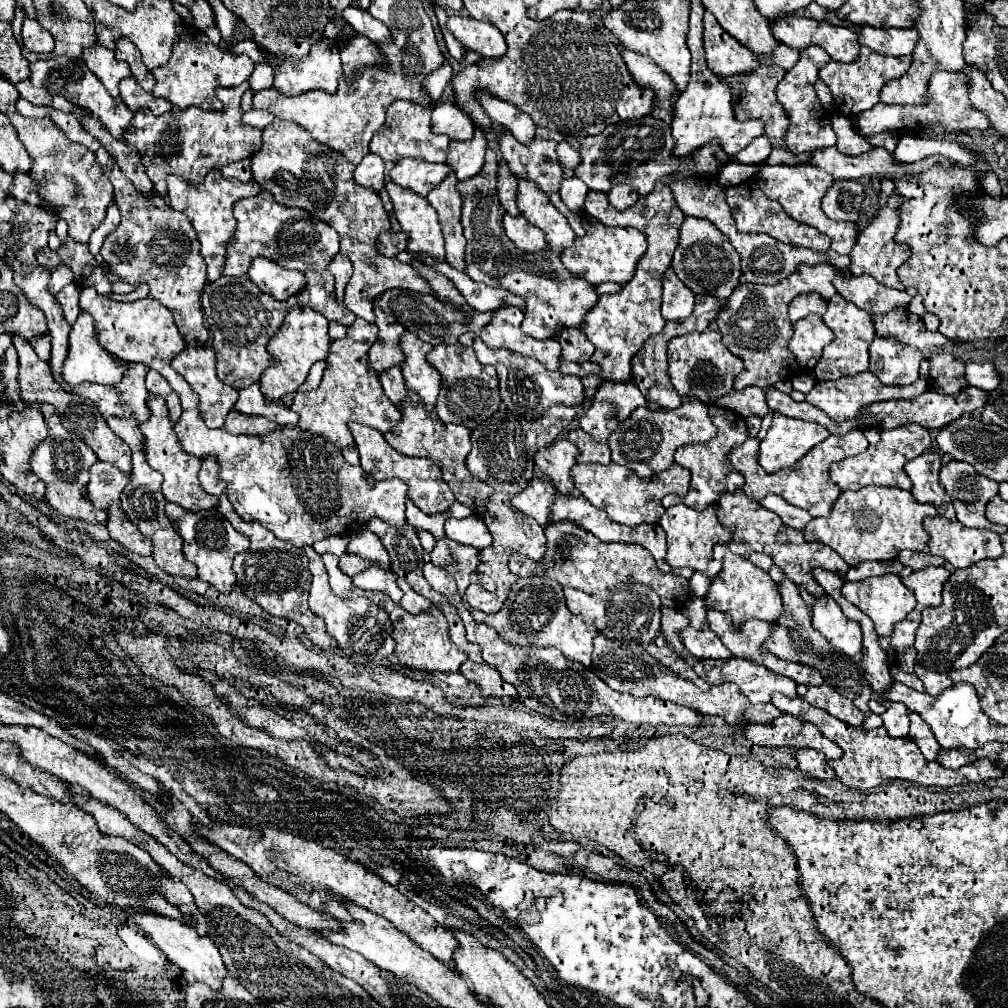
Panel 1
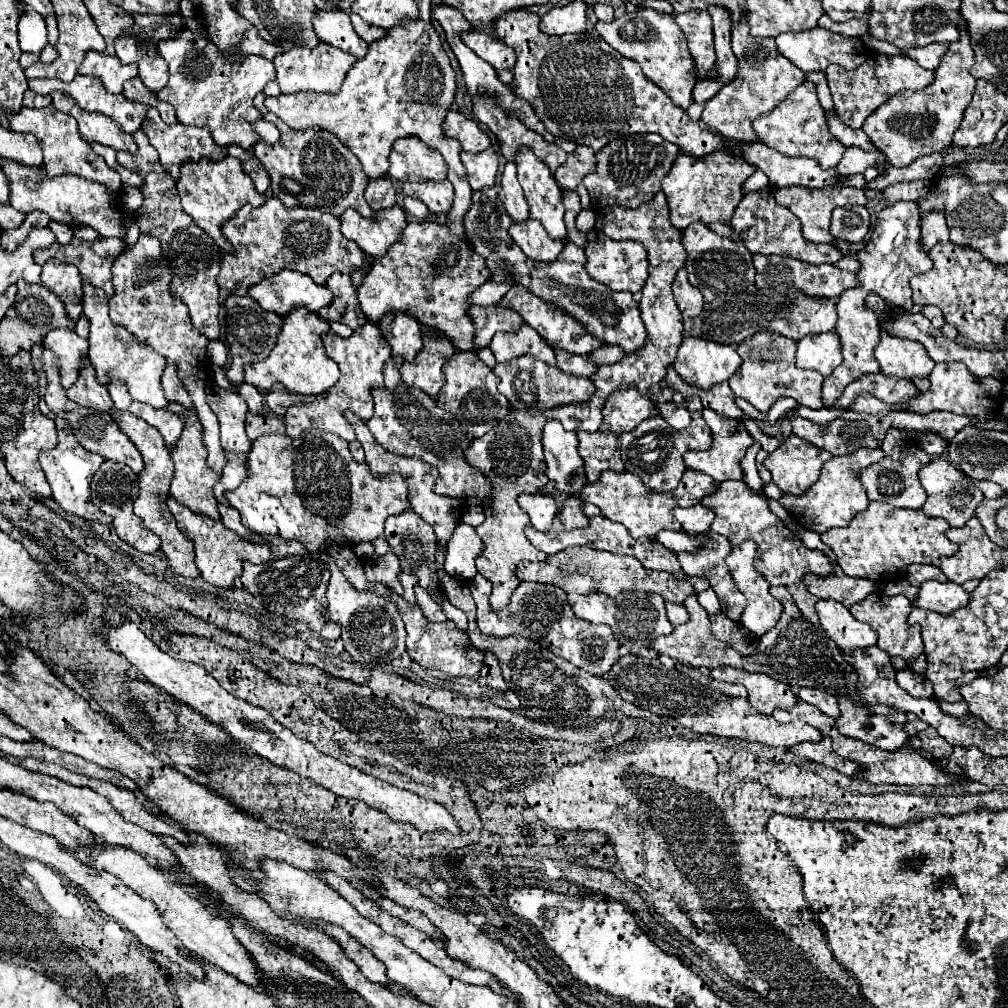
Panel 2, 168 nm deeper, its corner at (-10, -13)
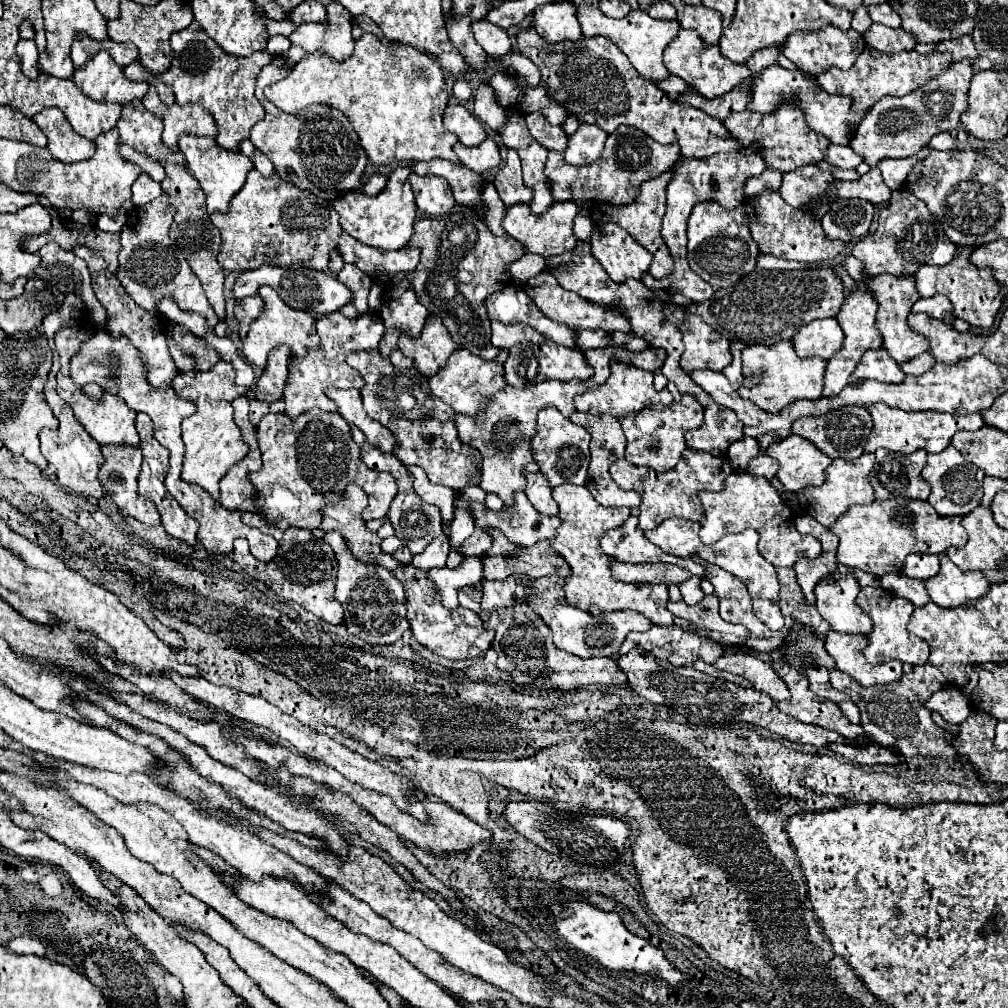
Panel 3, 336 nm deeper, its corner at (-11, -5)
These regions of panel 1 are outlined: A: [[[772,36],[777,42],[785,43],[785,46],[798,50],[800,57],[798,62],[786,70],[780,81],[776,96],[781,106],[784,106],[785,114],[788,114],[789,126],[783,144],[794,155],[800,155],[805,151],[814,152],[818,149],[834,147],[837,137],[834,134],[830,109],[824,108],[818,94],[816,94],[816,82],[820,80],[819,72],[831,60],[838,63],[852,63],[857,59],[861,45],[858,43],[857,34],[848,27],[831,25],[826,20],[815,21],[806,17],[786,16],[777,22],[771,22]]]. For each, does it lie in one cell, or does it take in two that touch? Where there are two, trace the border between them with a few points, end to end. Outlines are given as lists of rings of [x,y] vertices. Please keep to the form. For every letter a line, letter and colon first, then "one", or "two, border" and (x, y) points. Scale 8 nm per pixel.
A: two, border (798, 51), (809, 45), (818, 45), (831, 59)

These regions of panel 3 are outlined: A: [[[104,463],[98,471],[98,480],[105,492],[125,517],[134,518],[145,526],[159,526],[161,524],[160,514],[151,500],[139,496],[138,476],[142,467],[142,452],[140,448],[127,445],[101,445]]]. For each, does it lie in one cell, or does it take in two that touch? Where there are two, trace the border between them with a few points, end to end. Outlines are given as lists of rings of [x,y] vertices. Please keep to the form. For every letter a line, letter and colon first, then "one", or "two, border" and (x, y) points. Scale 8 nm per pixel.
A: one

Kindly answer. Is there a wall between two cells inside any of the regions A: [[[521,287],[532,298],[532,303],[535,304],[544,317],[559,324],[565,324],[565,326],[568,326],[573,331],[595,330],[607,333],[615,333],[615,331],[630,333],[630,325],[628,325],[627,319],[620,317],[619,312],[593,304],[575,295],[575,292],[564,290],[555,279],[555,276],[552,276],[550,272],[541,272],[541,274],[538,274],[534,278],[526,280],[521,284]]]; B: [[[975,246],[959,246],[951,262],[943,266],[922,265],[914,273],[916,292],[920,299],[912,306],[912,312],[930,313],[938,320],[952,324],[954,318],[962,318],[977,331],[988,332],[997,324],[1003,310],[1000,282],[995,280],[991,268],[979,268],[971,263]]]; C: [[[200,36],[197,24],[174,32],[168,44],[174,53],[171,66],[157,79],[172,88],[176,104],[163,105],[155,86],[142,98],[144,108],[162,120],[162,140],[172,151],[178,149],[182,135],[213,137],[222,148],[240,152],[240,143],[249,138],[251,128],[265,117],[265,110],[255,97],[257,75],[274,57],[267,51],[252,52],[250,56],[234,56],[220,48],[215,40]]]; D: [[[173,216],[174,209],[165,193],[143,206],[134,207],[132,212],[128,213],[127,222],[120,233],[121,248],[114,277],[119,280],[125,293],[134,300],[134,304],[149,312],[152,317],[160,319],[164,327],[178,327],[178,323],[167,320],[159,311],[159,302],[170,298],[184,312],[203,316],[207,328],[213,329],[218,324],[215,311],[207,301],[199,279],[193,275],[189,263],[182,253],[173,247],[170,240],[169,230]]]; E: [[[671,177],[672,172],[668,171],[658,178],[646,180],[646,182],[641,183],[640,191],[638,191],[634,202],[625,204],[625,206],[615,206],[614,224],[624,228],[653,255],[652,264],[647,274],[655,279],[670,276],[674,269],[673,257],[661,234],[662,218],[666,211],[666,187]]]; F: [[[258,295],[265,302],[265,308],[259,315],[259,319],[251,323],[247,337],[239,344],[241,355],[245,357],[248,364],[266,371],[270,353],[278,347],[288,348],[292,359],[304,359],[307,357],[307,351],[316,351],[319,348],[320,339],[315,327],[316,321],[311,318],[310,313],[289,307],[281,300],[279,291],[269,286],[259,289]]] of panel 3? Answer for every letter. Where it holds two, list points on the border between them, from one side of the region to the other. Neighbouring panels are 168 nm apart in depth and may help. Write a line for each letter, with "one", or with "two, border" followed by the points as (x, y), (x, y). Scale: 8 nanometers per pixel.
A: one
B: two, border (920, 298), (935, 294), (944, 295), (950, 302), (955, 317)
C: two, border (176, 104), (198, 103), (213, 117), (217, 130), (215, 137)
D: one
E: one
F: one

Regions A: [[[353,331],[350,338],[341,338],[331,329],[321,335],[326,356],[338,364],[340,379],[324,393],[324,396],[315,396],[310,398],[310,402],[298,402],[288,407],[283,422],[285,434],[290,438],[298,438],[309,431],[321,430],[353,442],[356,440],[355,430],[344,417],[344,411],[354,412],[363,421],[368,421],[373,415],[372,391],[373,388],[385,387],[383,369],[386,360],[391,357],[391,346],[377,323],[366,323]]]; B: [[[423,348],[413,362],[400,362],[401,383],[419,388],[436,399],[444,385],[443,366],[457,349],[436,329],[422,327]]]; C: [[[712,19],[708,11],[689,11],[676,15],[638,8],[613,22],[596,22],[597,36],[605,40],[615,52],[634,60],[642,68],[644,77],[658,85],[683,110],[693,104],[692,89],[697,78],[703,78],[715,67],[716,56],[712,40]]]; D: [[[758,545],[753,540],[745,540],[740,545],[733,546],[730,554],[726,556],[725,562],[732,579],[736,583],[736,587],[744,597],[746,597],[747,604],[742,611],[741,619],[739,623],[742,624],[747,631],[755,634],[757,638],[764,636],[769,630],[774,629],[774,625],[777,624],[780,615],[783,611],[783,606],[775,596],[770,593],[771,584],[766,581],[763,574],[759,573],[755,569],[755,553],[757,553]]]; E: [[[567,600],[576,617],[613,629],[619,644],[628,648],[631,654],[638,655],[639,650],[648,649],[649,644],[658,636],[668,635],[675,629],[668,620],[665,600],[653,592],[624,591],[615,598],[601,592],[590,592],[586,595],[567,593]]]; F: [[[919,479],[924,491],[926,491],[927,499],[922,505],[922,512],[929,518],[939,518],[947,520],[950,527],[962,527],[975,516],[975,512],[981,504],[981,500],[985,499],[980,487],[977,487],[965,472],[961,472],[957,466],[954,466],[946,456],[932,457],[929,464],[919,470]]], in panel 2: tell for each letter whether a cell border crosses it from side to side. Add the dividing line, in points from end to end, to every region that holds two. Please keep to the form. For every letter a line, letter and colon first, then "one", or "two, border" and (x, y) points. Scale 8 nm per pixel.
A: one
B: one
C: two, border (674, 15), (673, 20), (684, 35), (688, 51), (693, 59), (696, 78)
D: one
E: one
F: one

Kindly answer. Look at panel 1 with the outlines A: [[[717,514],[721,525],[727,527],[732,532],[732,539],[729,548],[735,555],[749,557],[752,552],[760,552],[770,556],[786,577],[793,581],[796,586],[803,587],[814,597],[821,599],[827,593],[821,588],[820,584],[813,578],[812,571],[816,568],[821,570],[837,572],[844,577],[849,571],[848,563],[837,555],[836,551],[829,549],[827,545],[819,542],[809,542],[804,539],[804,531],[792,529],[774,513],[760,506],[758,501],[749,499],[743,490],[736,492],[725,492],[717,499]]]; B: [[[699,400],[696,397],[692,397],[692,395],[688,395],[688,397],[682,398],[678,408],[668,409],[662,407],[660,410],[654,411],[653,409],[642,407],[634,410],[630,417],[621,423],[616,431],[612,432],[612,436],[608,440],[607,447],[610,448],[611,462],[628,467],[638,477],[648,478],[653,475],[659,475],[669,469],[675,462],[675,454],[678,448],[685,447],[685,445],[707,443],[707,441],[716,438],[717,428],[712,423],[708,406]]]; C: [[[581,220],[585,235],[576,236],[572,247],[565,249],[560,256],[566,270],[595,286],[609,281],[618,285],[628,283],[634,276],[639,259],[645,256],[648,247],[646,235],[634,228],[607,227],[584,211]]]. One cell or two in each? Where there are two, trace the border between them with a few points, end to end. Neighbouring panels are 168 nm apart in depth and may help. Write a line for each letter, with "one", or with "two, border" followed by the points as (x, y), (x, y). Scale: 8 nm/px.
A: one
B: one
C: one

